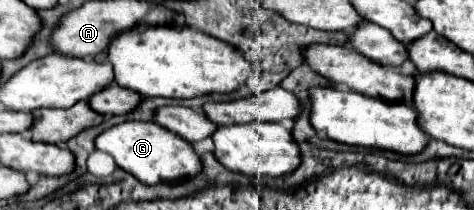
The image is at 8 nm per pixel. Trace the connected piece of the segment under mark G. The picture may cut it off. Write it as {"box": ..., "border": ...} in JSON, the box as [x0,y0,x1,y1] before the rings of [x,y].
{"box":[96,122,202,186],"border":[[[124,122],[104,130],[96,140],[96,148],[108,152],[116,166],[136,176],[142,184],[154,186],[160,182],[172,182],[180,178],[194,178],[202,172],[200,156],[194,152],[192,144],[176,136],[156,122]]]}

